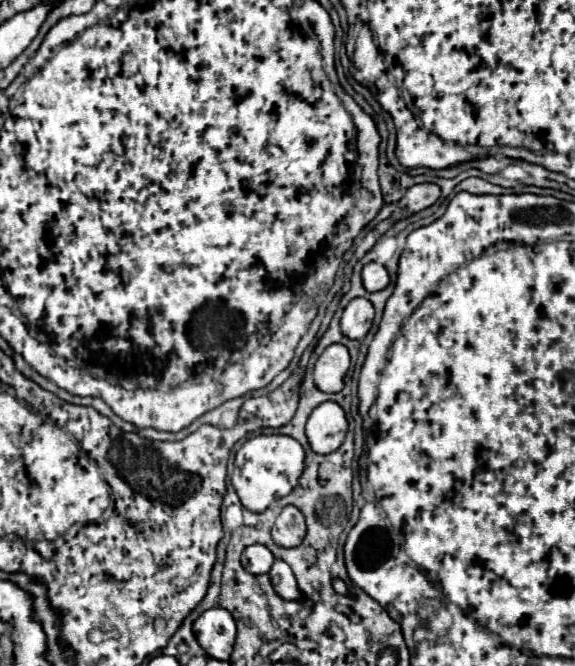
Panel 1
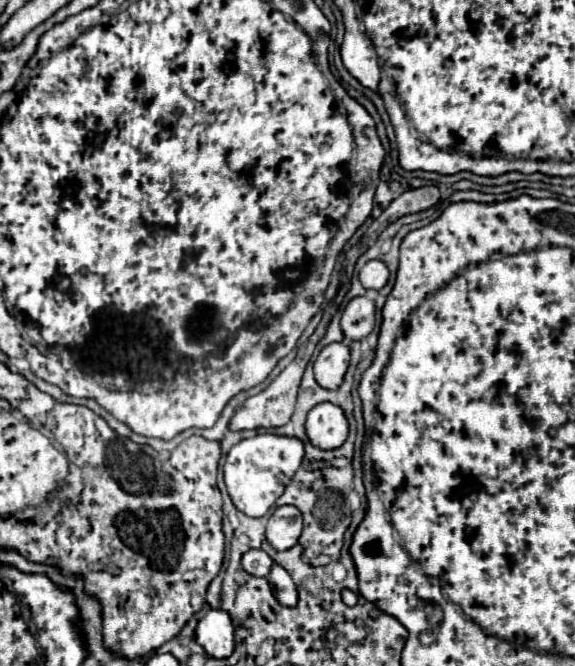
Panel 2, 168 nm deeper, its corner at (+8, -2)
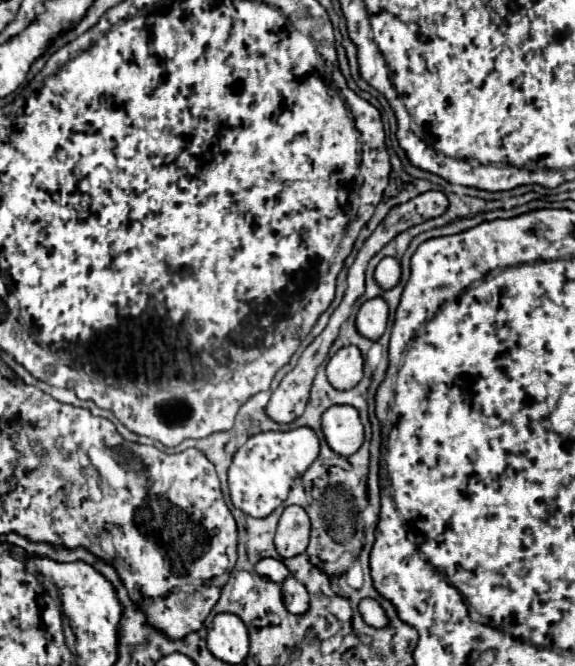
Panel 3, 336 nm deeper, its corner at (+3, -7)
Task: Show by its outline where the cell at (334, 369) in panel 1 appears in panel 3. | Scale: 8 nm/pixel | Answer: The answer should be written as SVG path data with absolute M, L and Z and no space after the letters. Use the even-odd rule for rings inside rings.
M349 345L339 349L327 363L327 379L329 383L339 389L353 389L363 377L363 357L357 347Z

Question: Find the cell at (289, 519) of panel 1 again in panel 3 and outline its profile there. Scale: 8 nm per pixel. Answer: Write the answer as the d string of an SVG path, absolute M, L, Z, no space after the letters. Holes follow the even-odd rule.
M297 505L285 507L275 535L277 553L281 557L301 555L309 543L309 527L311 527L309 517L303 507L297 507Z

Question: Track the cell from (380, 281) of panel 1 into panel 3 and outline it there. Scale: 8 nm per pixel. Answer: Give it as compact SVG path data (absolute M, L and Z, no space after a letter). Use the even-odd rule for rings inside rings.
M385 257L383 261L379 261L377 269L375 269L375 281L381 289L391 289L399 283L401 277L401 267L399 261L393 257Z

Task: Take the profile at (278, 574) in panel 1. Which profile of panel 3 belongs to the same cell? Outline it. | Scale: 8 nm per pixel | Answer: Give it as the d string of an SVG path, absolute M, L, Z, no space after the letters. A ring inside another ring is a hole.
M289 575L289 579L285 579L285 583L281 583L283 589L283 601L289 613L301 615L307 611L309 607L309 595L303 583L299 583L293 575Z

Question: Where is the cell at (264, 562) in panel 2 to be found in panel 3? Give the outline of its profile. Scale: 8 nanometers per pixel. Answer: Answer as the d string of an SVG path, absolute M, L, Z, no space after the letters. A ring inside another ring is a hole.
M261 559L255 565L255 571L273 583L281 583L289 575L289 569L279 559Z

